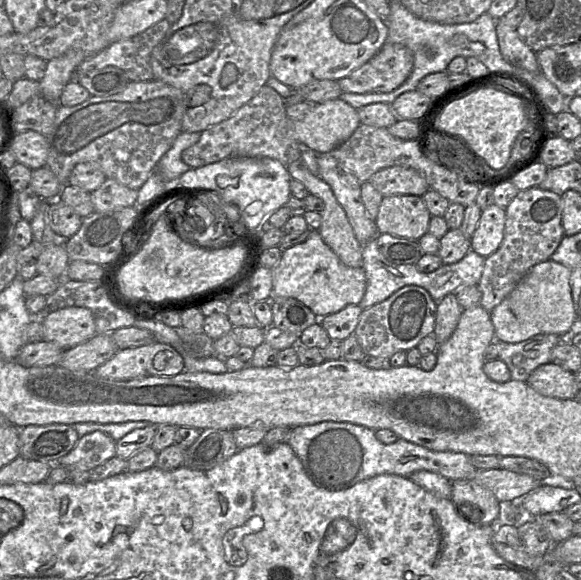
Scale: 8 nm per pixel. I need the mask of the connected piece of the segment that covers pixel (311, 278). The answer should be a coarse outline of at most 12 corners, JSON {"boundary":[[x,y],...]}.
{"boundary":[[318,230],[282,252],[271,298],[319,319],[358,305],[364,269],[342,263]]}

